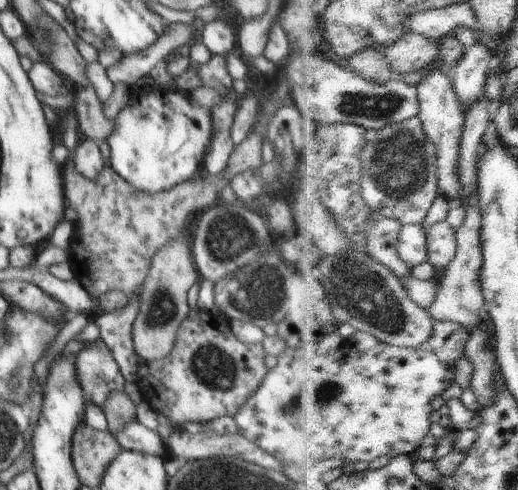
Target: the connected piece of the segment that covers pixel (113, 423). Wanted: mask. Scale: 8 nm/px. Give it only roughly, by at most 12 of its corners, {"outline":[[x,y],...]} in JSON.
{"outline":[[112,391],[102,406],[116,435],[136,420],[125,391]]}

